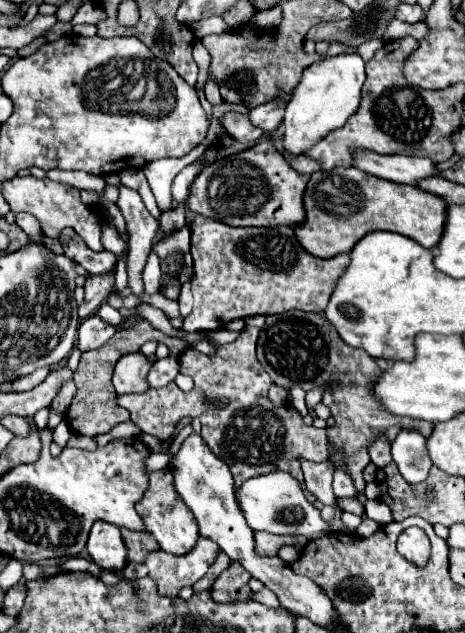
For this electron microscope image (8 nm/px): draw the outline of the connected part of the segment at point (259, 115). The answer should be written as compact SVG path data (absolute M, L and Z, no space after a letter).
M272 100L272 102L266 102L264 106L250 110L250 120L258 128L262 128L266 134L270 134L270 132L274 132L276 128L282 126L284 110L286 110L286 102Z

